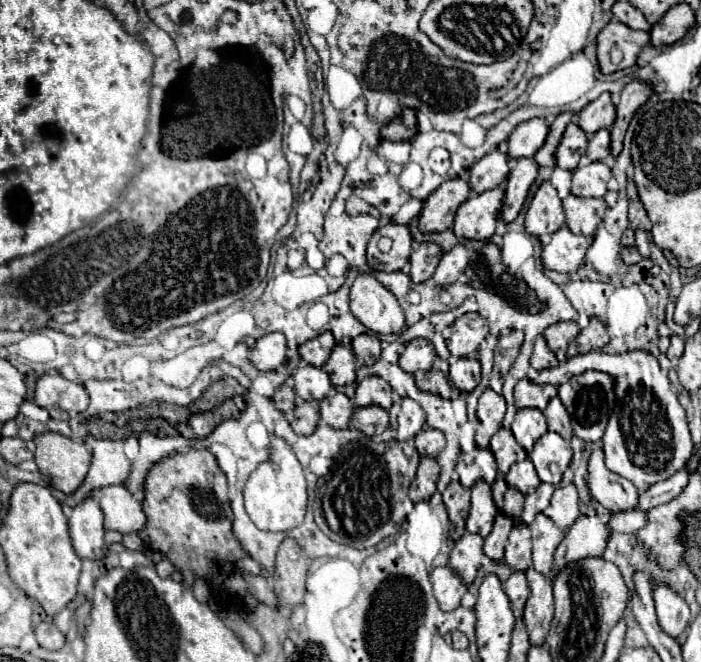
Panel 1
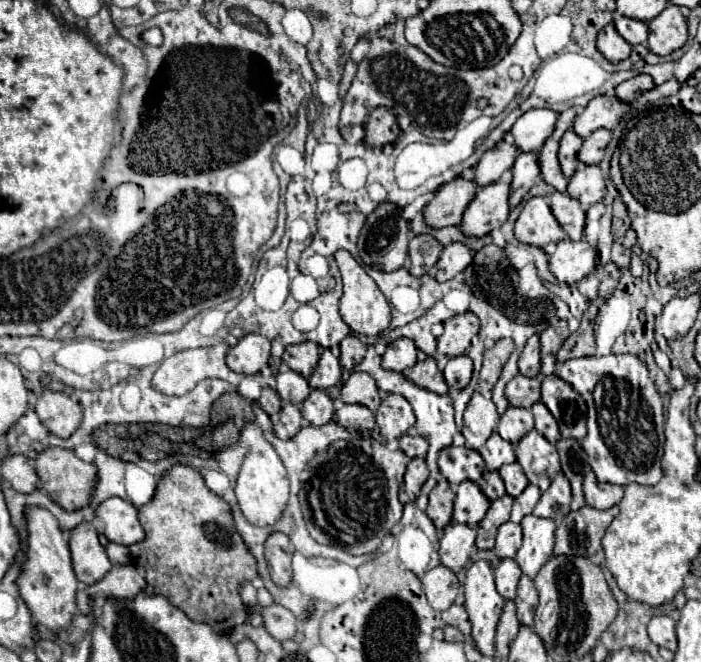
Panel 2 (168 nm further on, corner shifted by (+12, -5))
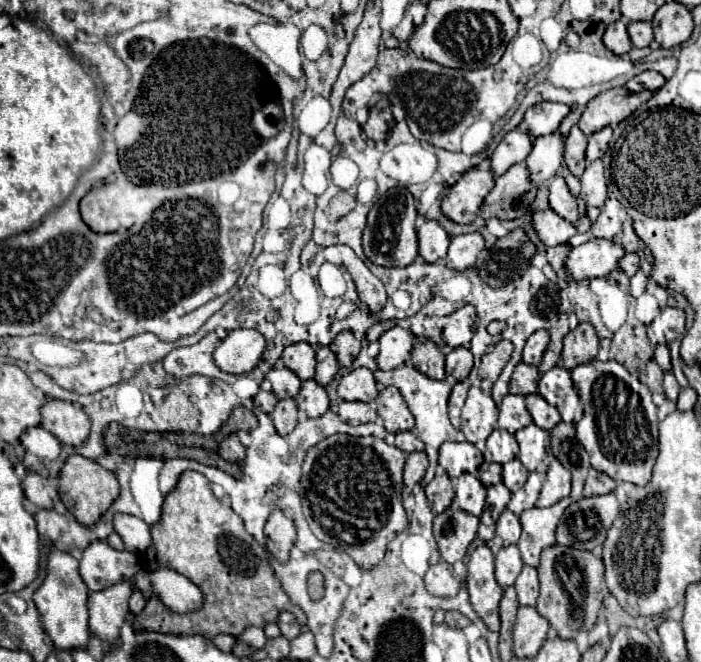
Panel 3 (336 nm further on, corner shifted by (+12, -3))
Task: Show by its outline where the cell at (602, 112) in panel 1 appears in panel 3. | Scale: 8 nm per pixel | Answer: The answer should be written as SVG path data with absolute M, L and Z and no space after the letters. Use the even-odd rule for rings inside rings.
M612 88L606 92L600 92L596 100L590 100L586 110L582 112L582 118L578 122L578 128L590 136L592 132L614 126L628 118L640 104L644 104L650 98L650 92L628 92L626 88Z

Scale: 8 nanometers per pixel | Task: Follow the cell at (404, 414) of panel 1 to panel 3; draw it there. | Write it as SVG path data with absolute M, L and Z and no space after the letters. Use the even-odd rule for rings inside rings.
M388 386L378 394L376 410L378 416L384 420L384 428L388 432L414 430L414 416L408 410L402 394L394 386Z

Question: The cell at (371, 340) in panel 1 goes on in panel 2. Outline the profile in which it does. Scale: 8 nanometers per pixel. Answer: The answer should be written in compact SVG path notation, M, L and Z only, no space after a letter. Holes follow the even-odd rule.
M350 334L346 336L342 342L340 342L340 364L348 370L352 370L356 364L360 364L366 356L366 346L360 342L360 338L356 334Z

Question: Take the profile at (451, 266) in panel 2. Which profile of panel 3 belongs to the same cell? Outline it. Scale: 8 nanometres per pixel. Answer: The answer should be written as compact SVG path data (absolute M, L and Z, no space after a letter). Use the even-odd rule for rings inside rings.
M478 232L454 236L448 248L446 260L442 260L448 268L454 270L468 270L474 266L480 250L484 250L484 238Z

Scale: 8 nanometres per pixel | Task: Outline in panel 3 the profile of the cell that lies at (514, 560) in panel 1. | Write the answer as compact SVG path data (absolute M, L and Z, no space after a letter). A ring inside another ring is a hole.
M504 510L496 522L496 534L504 540L504 544L516 544L520 540L520 520L516 514L512 514L510 510Z

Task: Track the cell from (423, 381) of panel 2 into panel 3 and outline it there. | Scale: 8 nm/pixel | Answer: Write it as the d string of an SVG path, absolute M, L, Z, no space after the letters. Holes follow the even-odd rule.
M420 340L412 348L412 364L434 380L444 380L444 354L432 340Z

